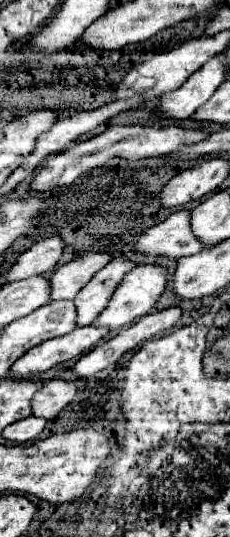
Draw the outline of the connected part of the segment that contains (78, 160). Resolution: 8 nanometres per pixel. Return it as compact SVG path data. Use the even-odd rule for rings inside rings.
M151 123L151 125L115 125L115 127L109 127L105 133L97 135L93 139L87 139L79 145L69 147L63 153L57 153L57 155L45 159L45 163L39 165L39 171L31 179L29 191L33 195L39 195L39 193L51 191L55 187L71 185L79 175L93 171L97 167L103 167L113 157L147 159L147 157L167 155L167 153L173 153L175 149L179 149L181 145L193 145L193 143L205 139L205 137L209 137L209 135L201 129L185 129L185 127L177 127L177 125L171 125L171 127L159 127L155 123Z

